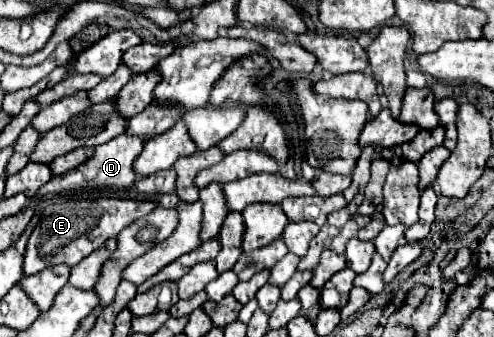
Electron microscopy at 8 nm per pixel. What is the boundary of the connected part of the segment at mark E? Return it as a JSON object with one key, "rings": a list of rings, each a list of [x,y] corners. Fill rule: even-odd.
{"rings":[[[99,198],[99,200],[81,200],[81,202],[61,202],[51,204],[43,210],[39,224],[27,242],[27,254],[23,262],[23,274],[33,276],[49,266],[65,264],[75,266],[93,250],[101,248],[105,240],[115,238],[123,228],[133,224],[135,220],[151,214],[155,210],[153,202],[139,200],[115,200],[115,198]]]}

